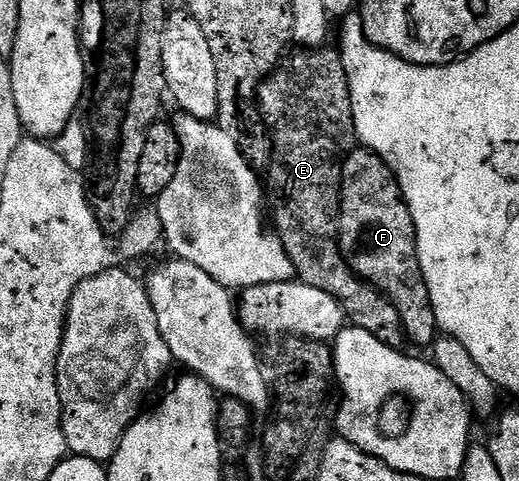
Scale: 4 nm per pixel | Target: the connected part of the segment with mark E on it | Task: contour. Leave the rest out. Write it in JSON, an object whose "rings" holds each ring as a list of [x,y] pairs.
{"rings":[[[299,49],[296,55],[288,54],[286,58],[280,62],[279,66],[264,79],[259,86],[259,98],[257,100],[259,111],[263,114],[263,120],[267,126],[267,130],[271,133],[271,161],[266,168],[265,187],[269,192],[269,211],[275,214],[274,234],[279,236],[281,245],[285,249],[285,253],[289,253],[289,261],[293,261],[295,266],[295,274],[298,282],[305,285],[313,285],[313,289],[321,289],[321,293],[329,293],[329,297],[336,299],[341,305],[346,322],[352,327],[360,327],[365,329],[365,333],[373,333],[373,337],[377,337],[377,341],[381,341],[390,347],[402,348],[408,342],[407,334],[403,332],[403,322],[395,308],[387,296],[375,288],[370,287],[364,279],[354,275],[351,267],[343,259],[343,254],[339,248],[339,194],[341,193],[341,185],[343,184],[343,160],[356,150],[357,136],[355,133],[355,118],[353,117],[353,105],[351,104],[351,94],[349,93],[349,81],[347,74],[343,68],[343,56],[338,50],[331,49]]]}

